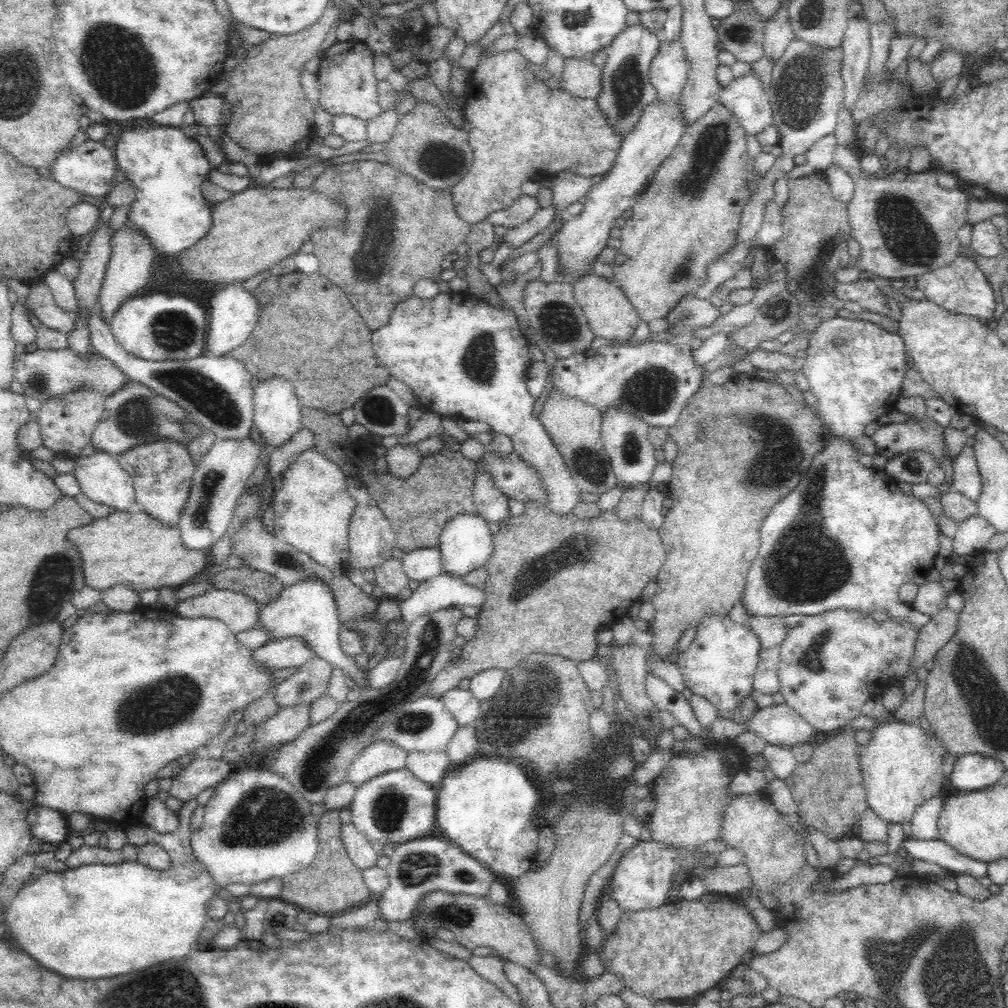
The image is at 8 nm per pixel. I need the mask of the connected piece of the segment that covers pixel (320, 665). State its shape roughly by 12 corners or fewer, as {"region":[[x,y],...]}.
{"region":[[312,657],[274,689],[278,708],[327,694],[333,666]]}

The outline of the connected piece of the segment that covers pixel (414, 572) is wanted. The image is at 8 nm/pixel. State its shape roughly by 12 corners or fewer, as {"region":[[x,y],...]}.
{"region":[[418,548],[402,556],[409,580],[442,573],[438,548]]}

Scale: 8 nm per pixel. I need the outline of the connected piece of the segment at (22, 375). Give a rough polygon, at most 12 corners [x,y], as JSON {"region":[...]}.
{"region":[[92,351],[16,355],[13,376],[41,402],[80,388],[109,397],[130,377]]}

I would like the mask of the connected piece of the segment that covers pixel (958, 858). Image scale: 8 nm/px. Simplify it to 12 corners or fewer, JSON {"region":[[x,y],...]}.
{"region":[[906,835],[902,846],[914,859],[977,879],[989,862],[970,858],[940,839]]}

